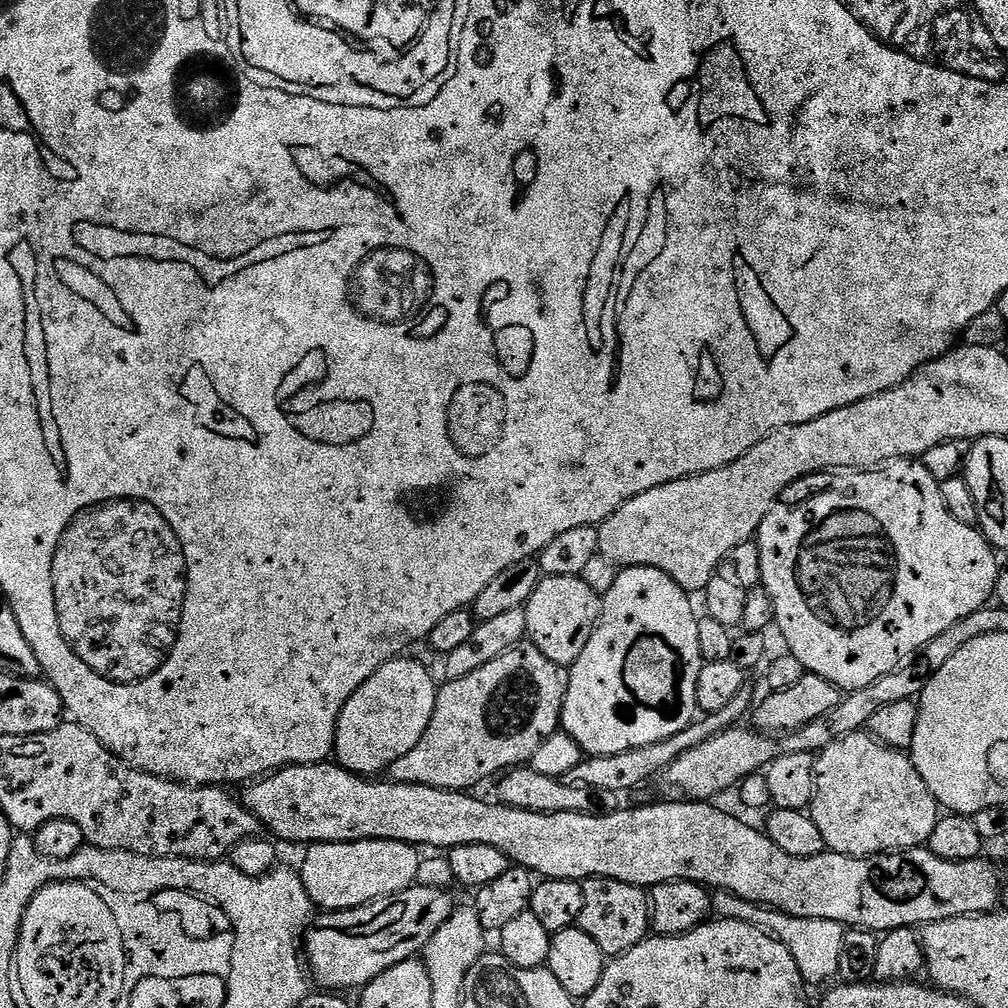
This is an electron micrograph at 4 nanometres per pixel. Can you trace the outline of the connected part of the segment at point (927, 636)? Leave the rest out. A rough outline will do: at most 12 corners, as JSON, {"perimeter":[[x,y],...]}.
{"perimeter":[[916,458],[777,502],[787,651],[845,693],[993,599]]}

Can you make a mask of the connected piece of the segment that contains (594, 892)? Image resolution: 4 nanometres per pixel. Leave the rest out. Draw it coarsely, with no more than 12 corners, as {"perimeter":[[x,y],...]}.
{"perimeter":[[583,881],[578,927],[615,958],[650,935],[650,896]]}

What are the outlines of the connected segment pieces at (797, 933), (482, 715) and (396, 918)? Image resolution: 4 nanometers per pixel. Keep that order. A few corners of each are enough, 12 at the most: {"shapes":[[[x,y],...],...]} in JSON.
{"shapes":[[[717,891],[714,912],[767,930],[805,985],[840,971],[845,925],[788,916]],[[531,642],[437,691],[391,783],[451,792],[527,765],[568,668]],[[416,884],[317,915],[302,952],[324,990],[363,990],[458,907]]]}

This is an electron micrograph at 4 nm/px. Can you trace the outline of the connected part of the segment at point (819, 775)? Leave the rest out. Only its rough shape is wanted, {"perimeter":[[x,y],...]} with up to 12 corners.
{"perimeter":[[861,730],[816,756],[827,851],[927,845],[942,809]]}

